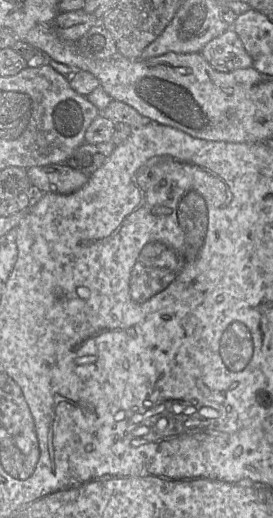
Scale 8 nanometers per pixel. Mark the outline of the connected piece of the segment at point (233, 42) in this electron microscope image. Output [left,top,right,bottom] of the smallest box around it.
[207,28,254,71]

